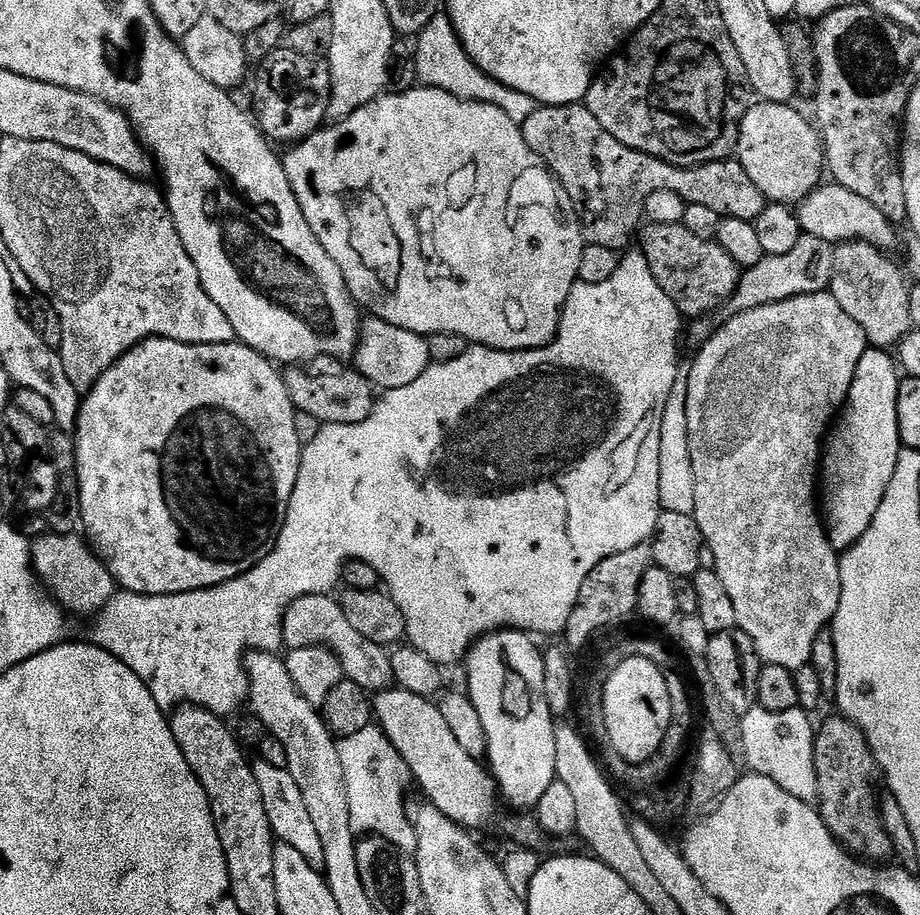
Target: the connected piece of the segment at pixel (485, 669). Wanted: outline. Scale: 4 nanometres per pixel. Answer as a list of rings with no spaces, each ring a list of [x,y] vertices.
[[[519,630],[489,632],[469,648],[466,657],[466,693],[488,743],[486,764],[498,785],[499,795],[516,810],[535,809],[547,788],[558,780],[558,724],[544,693],[544,652],[532,640],[536,641],[529,633]]]

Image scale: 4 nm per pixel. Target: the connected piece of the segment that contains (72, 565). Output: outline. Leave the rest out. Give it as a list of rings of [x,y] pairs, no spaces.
[[[47,535],[38,537],[32,544],[32,566],[36,569],[39,583],[69,613],[81,612],[84,616],[89,615],[88,617],[99,613],[118,591],[118,585],[110,570],[81,537],[81,541],[79,540],[79,535]]]

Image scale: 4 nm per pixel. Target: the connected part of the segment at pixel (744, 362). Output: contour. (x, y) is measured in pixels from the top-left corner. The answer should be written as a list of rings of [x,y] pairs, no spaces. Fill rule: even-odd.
[[[831,291],[795,296],[777,304],[751,308],[749,312],[737,312],[727,318],[729,320],[721,328],[719,325],[699,345],[700,353],[692,369],[686,372],[686,430],[694,470],[694,515],[700,533],[704,535],[707,551],[712,551],[713,558],[717,560],[714,571],[720,576],[734,604],[736,628],[754,642],[764,664],[789,668],[795,674],[800,668],[811,665],[814,642],[818,634],[831,625],[840,605],[840,556],[828,540],[818,511],[818,473],[822,468],[822,445],[843,409],[844,401],[848,399],[858,362],[862,362],[862,354],[870,345],[862,326],[858,326],[858,322],[854,322],[842,306],[838,306]],[[820,326],[822,334],[826,334],[822,372],[818,370],[818,348],[816,360],[812,362],[808,356],[812,350],[806,342],[806,388],[748,388],[758,386],[752,376],[756,376],[756,368],[766,366],[766,360],[756,354],[764,348],[768,358],[770,348],[772,354],[780,348],[778,344],[760,346],[760,342],[770,342],[770,328],[774,330],[772,338],[780,336],[778,330],[798,330],[798,336],[802,330],[802,336],[806,334],[808,340],[808,334],[820,334]],[[786,390],[792,394],[802,392],[802,414],[794,414],[790,412],[790,406],[774,402],[784,396],[782,392]]]

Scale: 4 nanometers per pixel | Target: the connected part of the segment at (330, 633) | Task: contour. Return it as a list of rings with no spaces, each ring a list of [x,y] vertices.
[[[331,595],[300,596],[284,612],[283,638],[287,649],[329,647],[339,658],[345,679],[355,682],[369,692],[387,691],[394,683],[392,657],[389,651],[362,634],[350,625],[349,618],[342,610],[339,601]]]

